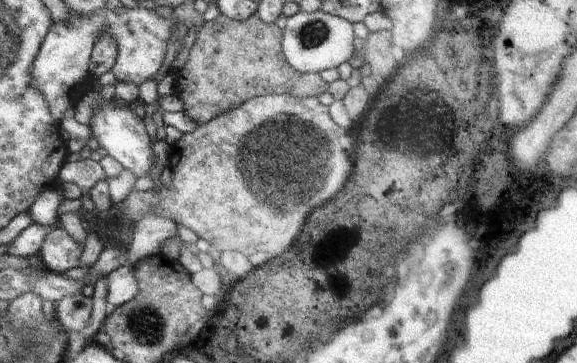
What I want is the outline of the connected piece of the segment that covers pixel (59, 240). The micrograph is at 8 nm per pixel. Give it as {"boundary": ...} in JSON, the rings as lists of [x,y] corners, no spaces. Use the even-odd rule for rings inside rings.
{"boundary":[[[59,224],[49,230],[40,251],[43,266],[56,273],[82,265],[83,245],[80,245],[66,229]]]}

